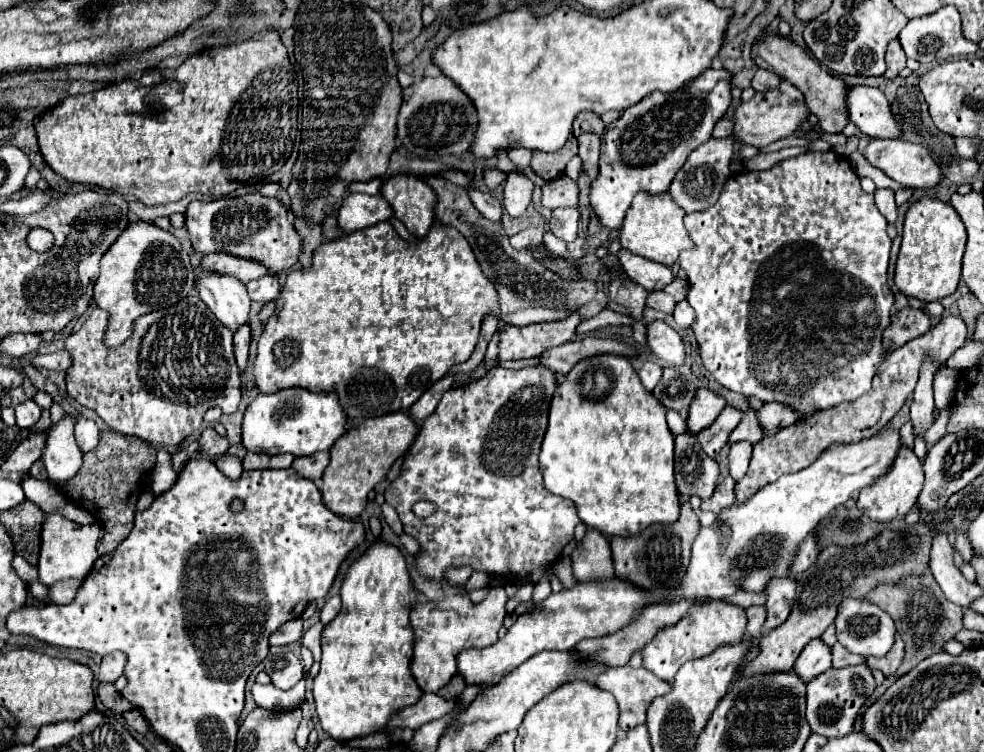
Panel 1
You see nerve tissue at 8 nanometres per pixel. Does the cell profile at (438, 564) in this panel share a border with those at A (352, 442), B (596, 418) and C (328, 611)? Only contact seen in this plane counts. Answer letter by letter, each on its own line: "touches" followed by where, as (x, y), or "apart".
A: touches (414, 439)
B: touches (538, 460)
C: apart

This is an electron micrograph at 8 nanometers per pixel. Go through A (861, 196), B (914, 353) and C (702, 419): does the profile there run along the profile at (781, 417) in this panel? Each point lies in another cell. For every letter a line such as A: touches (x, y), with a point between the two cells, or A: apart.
A: touches (787, 406)
B: touches (782, 429)
C: apart

